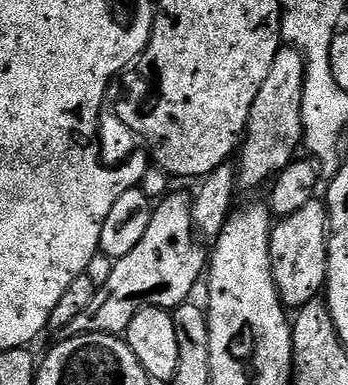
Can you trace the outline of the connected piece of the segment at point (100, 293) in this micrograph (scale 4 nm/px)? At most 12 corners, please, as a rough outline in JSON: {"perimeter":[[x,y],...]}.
{"perimeter":[[167,194],[62,330],[121,336],[143,307],[187,302],[208,267],[191,196]]}

